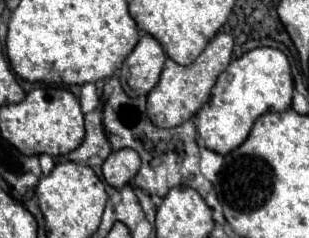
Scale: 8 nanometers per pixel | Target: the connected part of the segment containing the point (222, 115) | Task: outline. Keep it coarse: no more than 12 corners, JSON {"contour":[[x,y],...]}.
{"contour":[[287,57],[231,61],[197,113],[207,149],[227,155],[259,115],[291,105]]}

